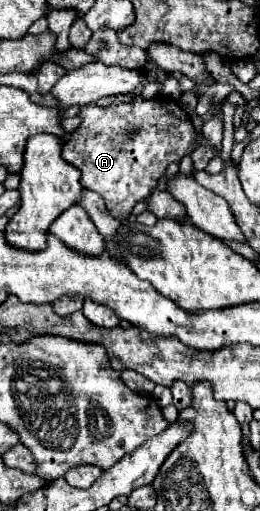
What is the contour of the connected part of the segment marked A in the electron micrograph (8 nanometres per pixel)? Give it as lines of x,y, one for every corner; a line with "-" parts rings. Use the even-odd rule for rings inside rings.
136,96
134,102
130,102
130,104
112,104
106,108
90,104
90,106
82,108
80,116
84,118
82,126
78,130
74,130
72,134
68,134
68,140
62,150
62,158
82,172
80,184
86,190
98,192
104,198
108,212
118,220
126,220
130,216
134,204
152,194
160,176
166,172
166,168
172,162
180,162
184,154
190,154
196,148
196,144
194,144
196,130
190,122
188,114
180,108
180,104
176,100
170,100
170,98
162,98
162,102
160,102
160,100
142,100
140,96
-
130,128
138,130
136,136
128,136
126,130
130,130

